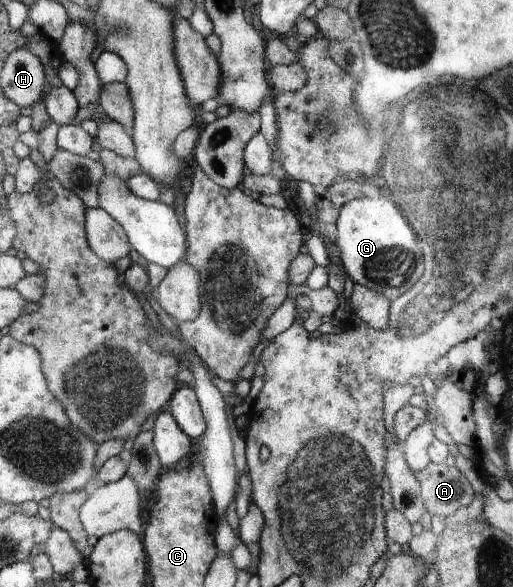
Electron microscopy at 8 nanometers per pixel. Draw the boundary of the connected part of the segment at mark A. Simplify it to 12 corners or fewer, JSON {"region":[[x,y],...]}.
{"region":[[430,462],[415,477],[431,516],[446,518],[475,495],[456,466]]}

